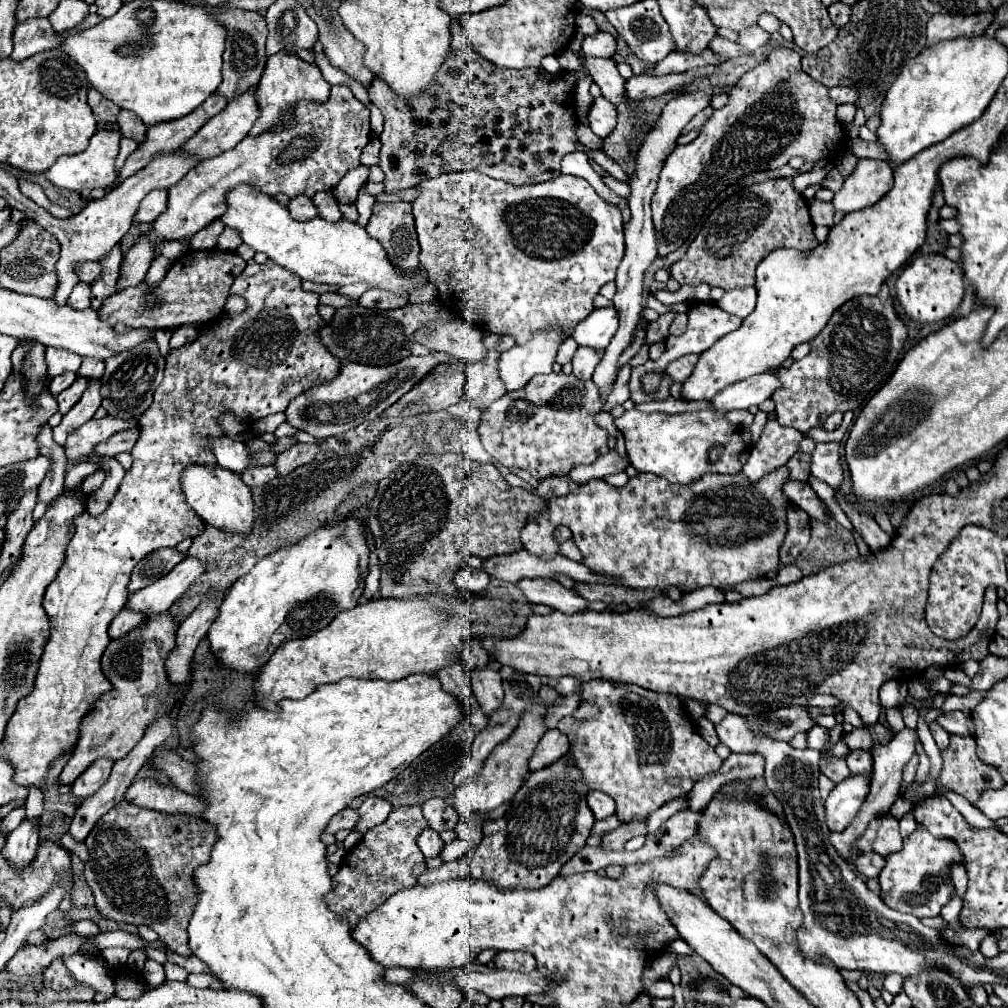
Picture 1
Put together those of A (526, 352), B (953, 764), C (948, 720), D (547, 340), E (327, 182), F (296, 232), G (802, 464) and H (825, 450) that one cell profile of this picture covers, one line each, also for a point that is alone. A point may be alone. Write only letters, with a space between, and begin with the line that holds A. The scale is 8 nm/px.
A D
B
C
E
F
G
H

